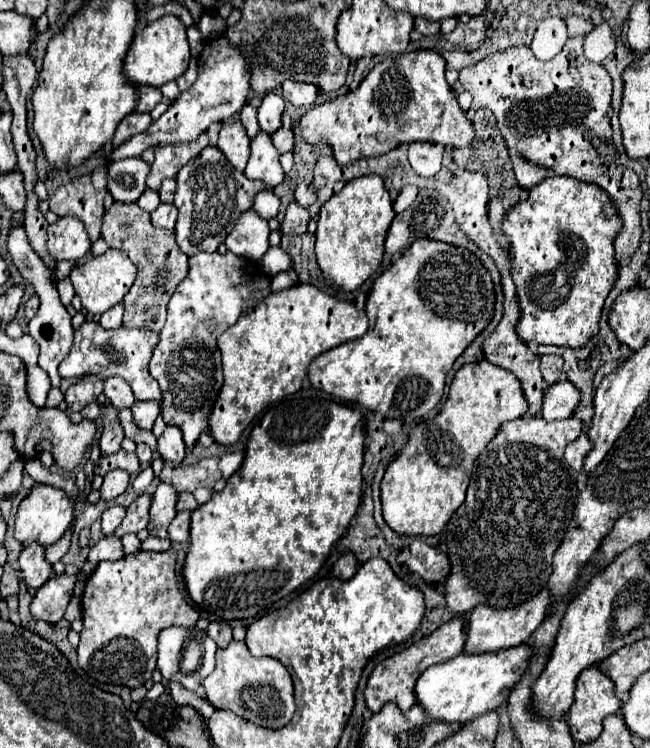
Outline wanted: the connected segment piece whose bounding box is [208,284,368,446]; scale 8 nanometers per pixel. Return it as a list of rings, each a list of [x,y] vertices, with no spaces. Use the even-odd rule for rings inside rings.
[[[296,284],[270,294],[218,336],[224,384],[212,406],[212,416],[208,416],[210,436],[218,444],[234,444],[256,414],[300,390],[306,378],[306,366],[318,354],[356,340],[364,336],[366,330],[366,312],[320,292],[312,284]]]

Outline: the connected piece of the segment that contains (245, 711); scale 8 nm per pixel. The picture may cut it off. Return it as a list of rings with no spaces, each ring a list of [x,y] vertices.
[[[232,640],[228,648],[216,652],[216,668],[202,680],[206,698],[214,708],[230,710],[264,728],[286,726],[296,710],[292,698],[292,678],[288,670],[276,658],[256,658],[250,654],[244,642]]]

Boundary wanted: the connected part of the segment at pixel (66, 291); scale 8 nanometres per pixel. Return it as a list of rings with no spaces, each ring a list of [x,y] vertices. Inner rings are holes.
[[[64,278],[64,280],[60,280],[60,282],[56,284],[56,288],[58,288],[58,292],[60,292],[62,304],[64,304],[64,306],[68,306],[68,304],[72,302],[72,298],[74,298],[74,288],[72,288],[72,282],[70,282],[70,278]]]

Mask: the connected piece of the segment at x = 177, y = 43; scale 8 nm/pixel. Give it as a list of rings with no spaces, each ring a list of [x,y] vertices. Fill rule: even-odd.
[[[166,14],[134,36],[130,50],[124,58],[124,74],[134,84],[148,84],[160,88],[162,84],[176,80],[180,74],[184,74],[184,70],[188,68],[188,60],[190,46],[186,40],[186,26],[174,14]]]

